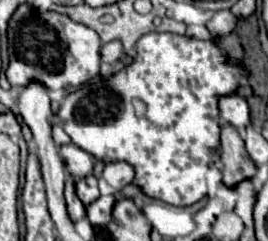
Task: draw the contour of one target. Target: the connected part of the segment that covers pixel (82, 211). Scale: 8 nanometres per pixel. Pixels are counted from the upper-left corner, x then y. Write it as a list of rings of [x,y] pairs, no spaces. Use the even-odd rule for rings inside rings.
[[[68,177],[68,181],[66,181],[64,197],[66,197],[66,211],[70,213],[70,219],[72,219],[74,223],[86,219],[86,207],[84,207],[84,203],[76,197],[76,193],[74,193],[74,179],[72,179],[72,177]]]

